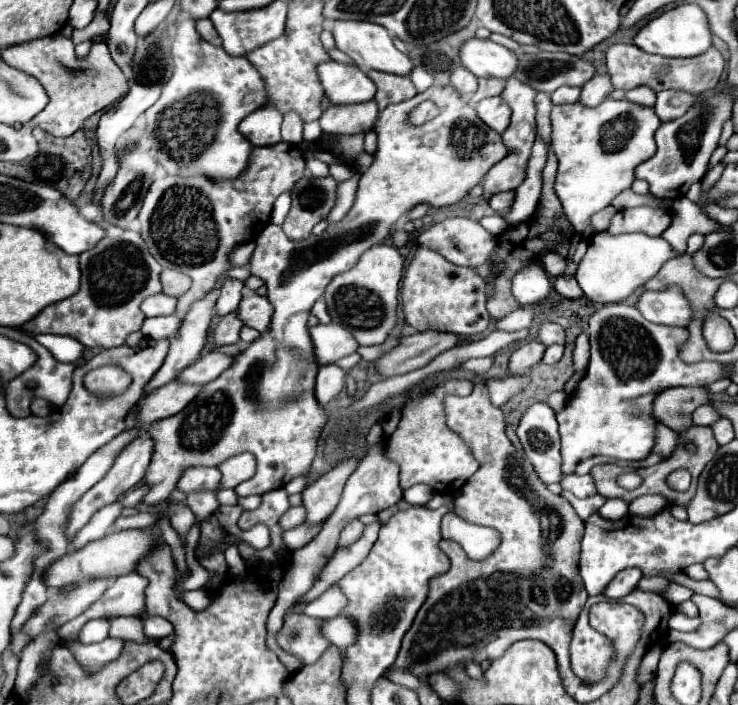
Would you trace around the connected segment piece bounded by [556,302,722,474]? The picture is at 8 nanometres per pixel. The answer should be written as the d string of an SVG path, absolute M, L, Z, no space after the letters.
M624 302L606 304L592 314L588 320L592 356L586 368L586 376L578 386L576 394L568 398L566 408L556 414L560 424L562 438L562 472L572 474L580 460L586 460L596 454L612 456L618 460L642 460L650 454L654 446L654 416L652 416L652 400L654 396L670 386L704 386L714 380L720 380L722 364L704 362L704 364L684 364L678 358L678 346L686 342L686 328L672 328L648 322L634 306Z

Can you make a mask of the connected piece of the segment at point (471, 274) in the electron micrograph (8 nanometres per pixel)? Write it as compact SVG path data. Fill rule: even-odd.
M418 246L402 280L402 312L404 320L416 330L438 330L454 332L462 336L482 334L490 324L490 314L486 310L484 278L466 266L456 266L446 260L440 252Z

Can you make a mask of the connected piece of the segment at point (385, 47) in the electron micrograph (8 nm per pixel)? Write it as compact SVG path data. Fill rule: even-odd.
M338 20L338 22L334 22L332 34L336 40L336 48L342 50L344 54L348 54L352 58L352 62L362 70L378 70L378 72L388 72L388 74L396 74L396 76L410 76L410 72L414 68L410 58L406 54L402 54L400 50L396 50L388 30L378 24L358 22L358 20Z

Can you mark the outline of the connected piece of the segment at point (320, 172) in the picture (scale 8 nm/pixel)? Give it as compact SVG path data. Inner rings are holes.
M306 152L306 168L312 172L314 178L326 178L326 176L330 176L330 172L328 172L328 164L316 160L310 152Z

